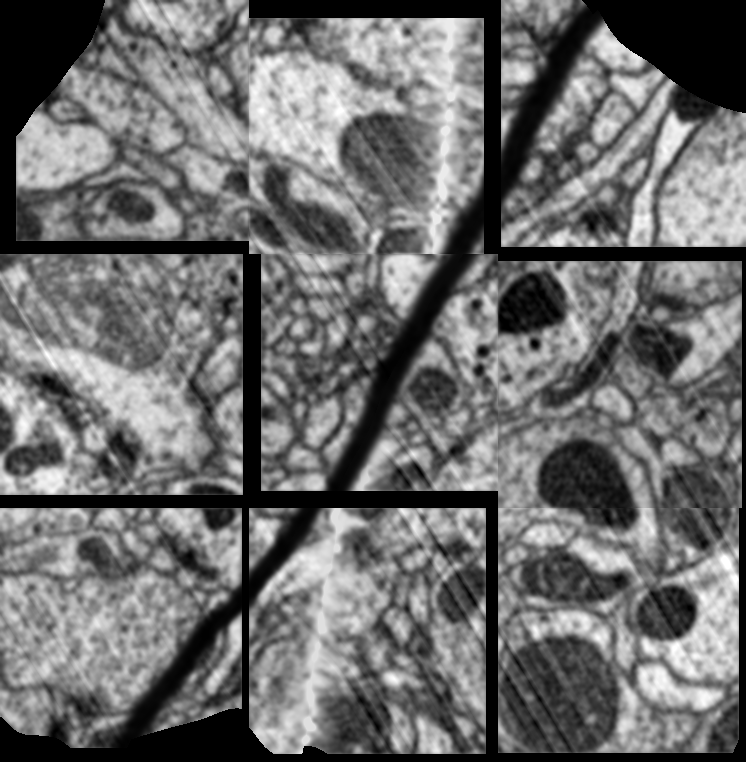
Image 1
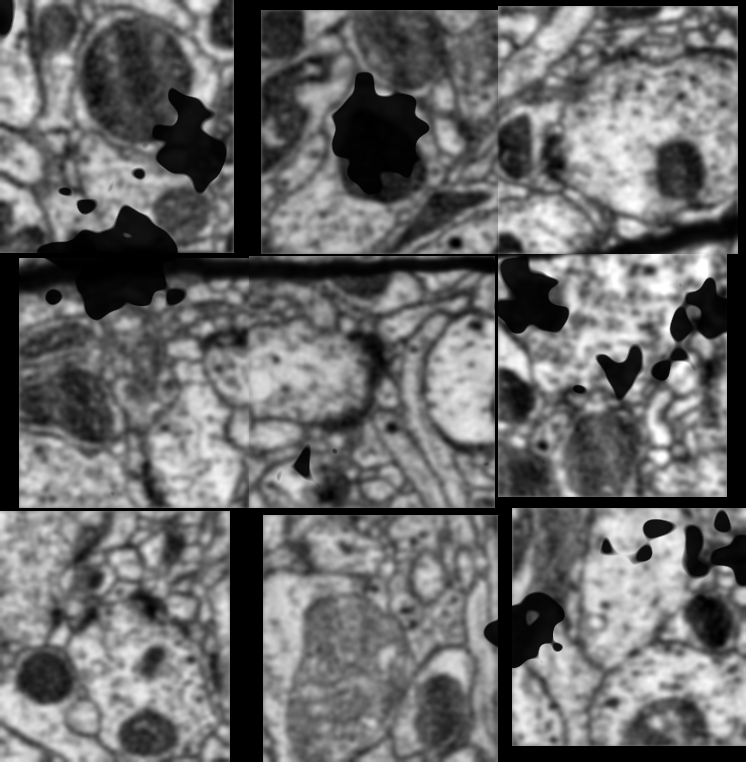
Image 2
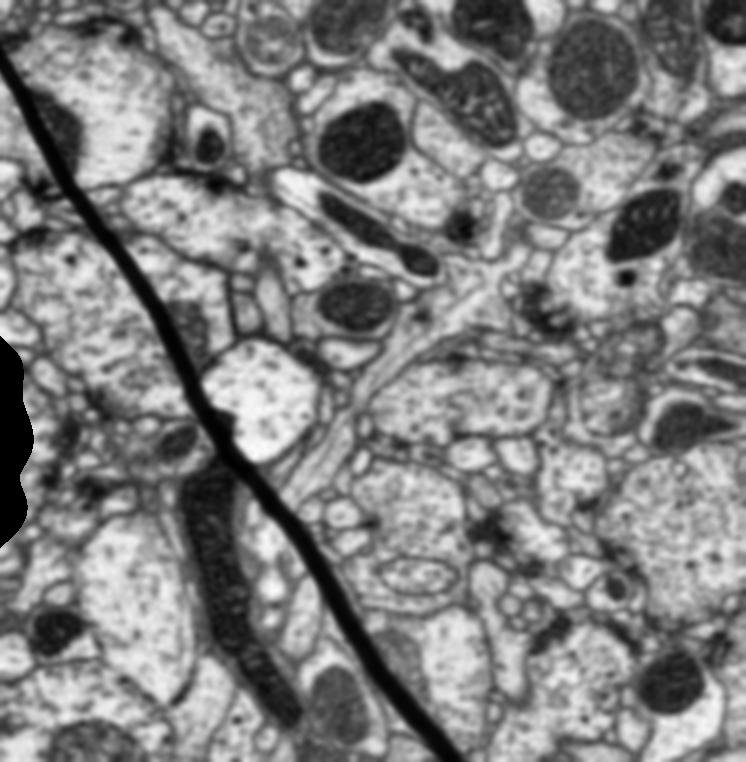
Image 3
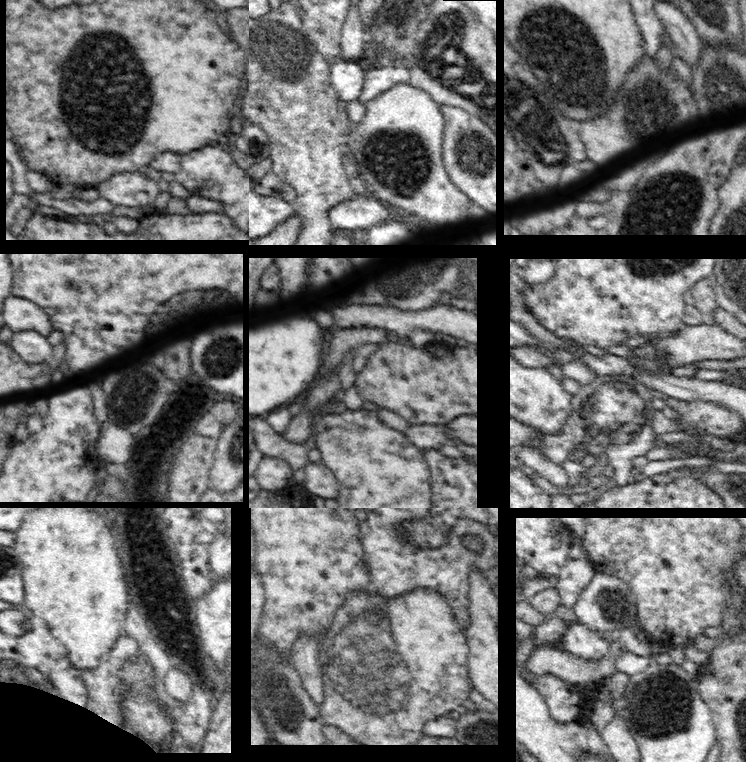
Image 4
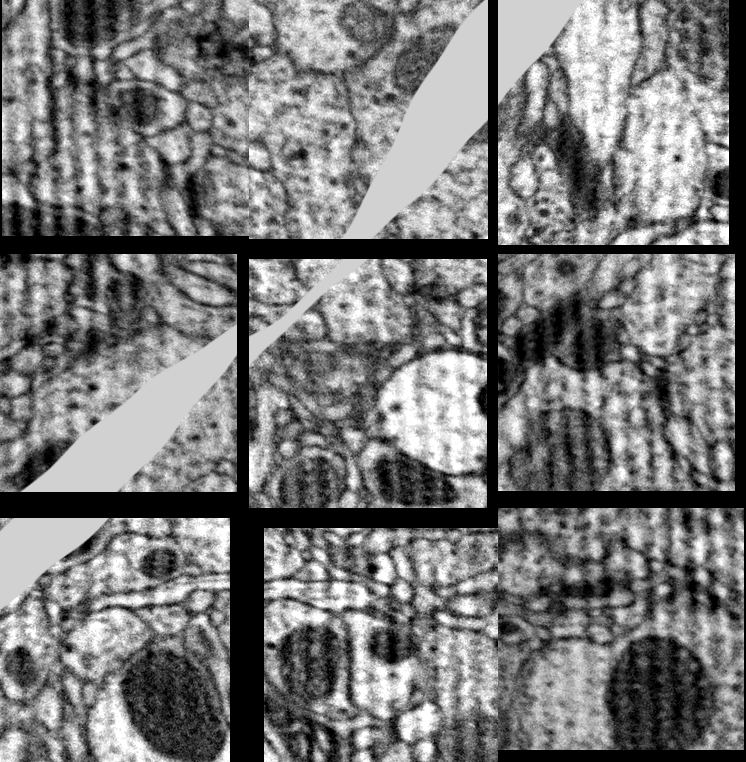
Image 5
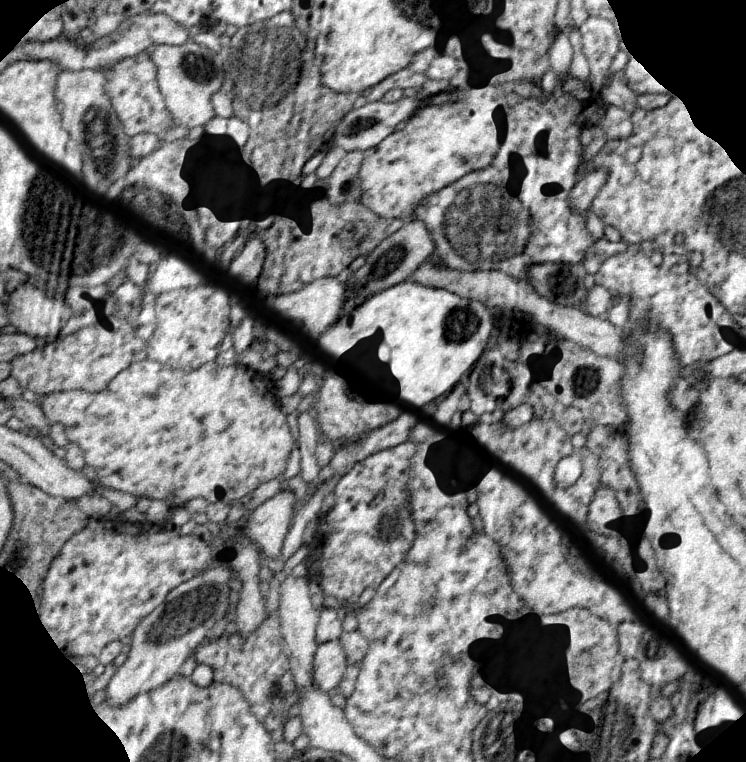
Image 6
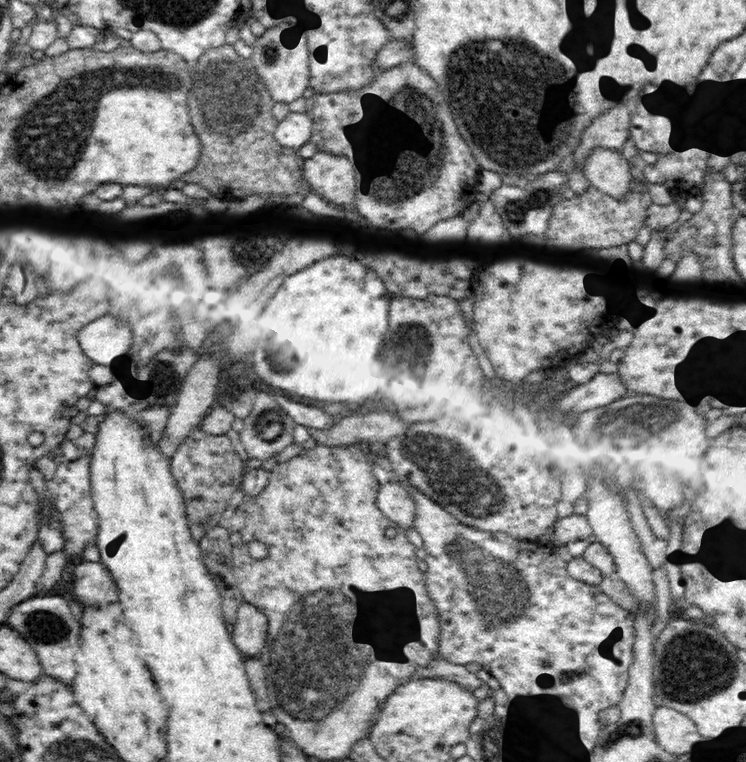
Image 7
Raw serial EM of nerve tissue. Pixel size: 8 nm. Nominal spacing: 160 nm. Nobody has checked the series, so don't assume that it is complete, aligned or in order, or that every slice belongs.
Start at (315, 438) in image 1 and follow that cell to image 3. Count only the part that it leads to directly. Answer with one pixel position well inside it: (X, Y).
(474, 455)

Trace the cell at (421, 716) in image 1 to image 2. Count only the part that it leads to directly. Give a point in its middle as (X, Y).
(8, 152)

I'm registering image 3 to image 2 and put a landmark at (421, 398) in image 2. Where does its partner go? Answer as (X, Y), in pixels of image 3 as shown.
(302, 424)

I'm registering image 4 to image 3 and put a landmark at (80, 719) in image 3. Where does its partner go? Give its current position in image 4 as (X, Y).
(7, 654)

